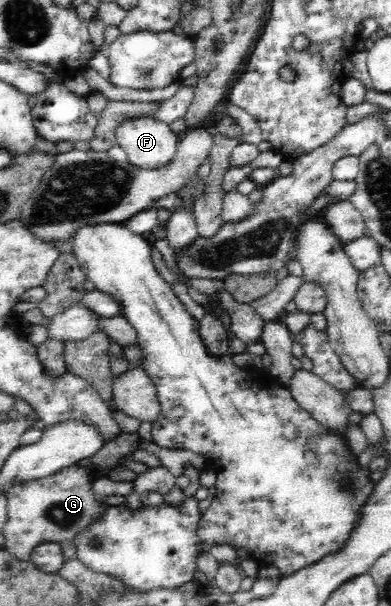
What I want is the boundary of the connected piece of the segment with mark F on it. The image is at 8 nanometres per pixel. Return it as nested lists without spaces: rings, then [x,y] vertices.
[[[146,116],[128,120],[116,127],[117,144],[127,153],[127,159],[136,167],[143,170],[160,170],[172,163],[177,155],[180,135],[172,132],[170,125],[155,120],[153,116]]]

